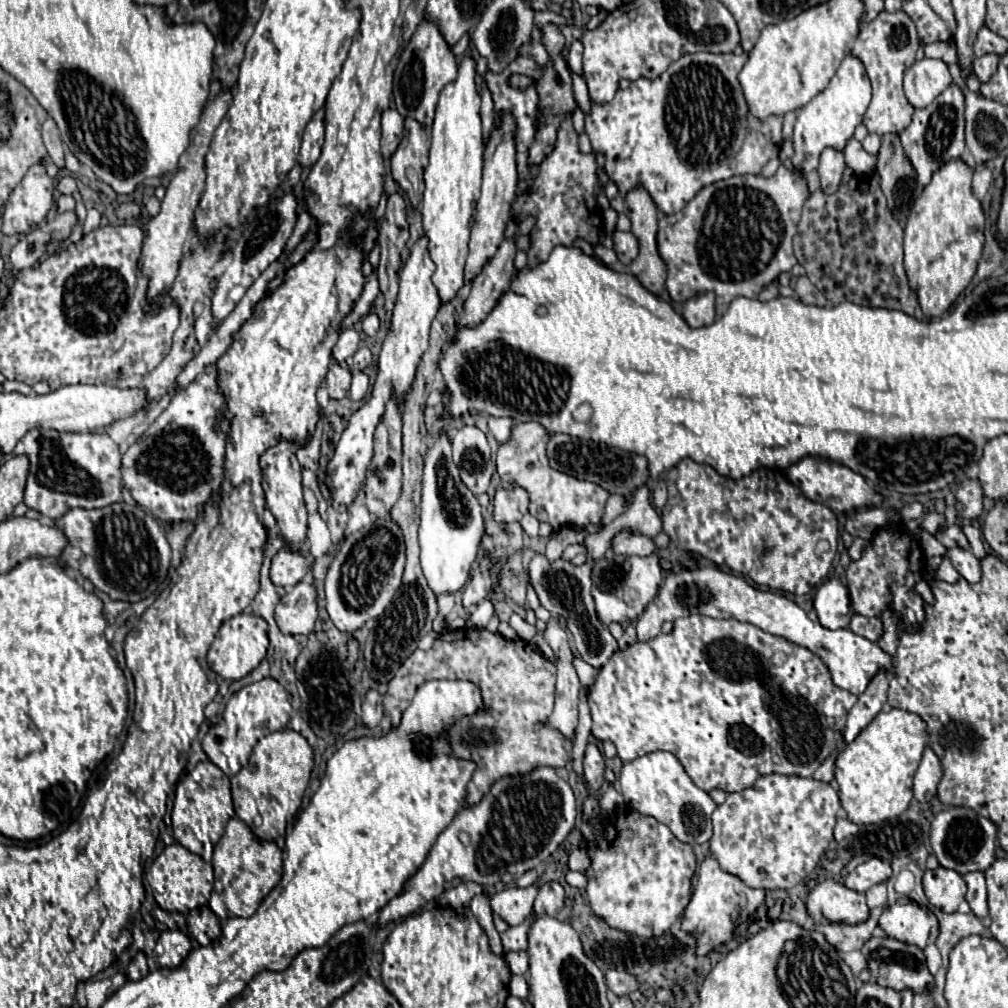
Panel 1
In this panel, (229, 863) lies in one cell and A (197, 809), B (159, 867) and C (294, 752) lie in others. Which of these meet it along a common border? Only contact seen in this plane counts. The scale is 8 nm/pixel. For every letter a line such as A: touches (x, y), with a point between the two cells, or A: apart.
A: touches (219, 838)
B: touches (212, 882)
C: touches (251, 828)

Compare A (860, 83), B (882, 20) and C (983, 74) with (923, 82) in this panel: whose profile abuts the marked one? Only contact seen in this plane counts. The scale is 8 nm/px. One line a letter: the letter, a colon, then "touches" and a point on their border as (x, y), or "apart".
A: apart
B: touches (903, 88)
C: apart

